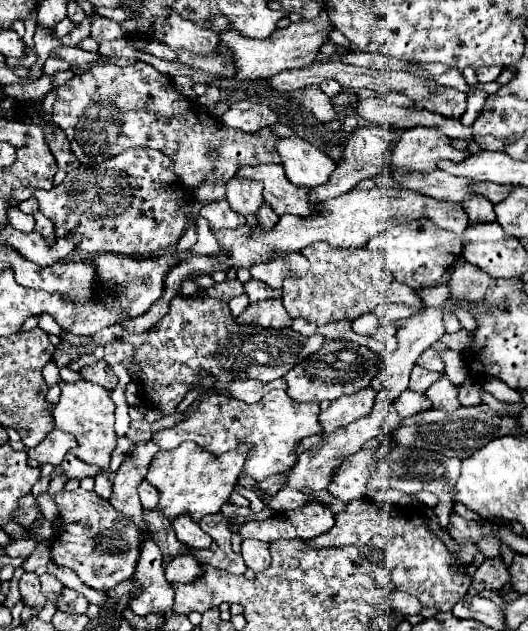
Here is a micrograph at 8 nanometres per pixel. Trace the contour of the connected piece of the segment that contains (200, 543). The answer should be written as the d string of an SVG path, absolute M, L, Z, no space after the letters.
M181 514L171 520L171 526L179 538L179 542L191 546L191 548L209 548L211 546L211 536L205 534L197 522L193 522L189 516Z

